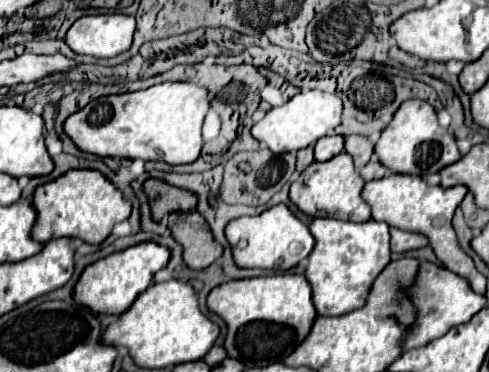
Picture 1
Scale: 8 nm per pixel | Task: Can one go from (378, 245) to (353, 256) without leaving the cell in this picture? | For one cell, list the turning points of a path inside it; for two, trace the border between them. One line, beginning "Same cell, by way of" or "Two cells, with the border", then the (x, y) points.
Same cell, by way of (369, 256)

